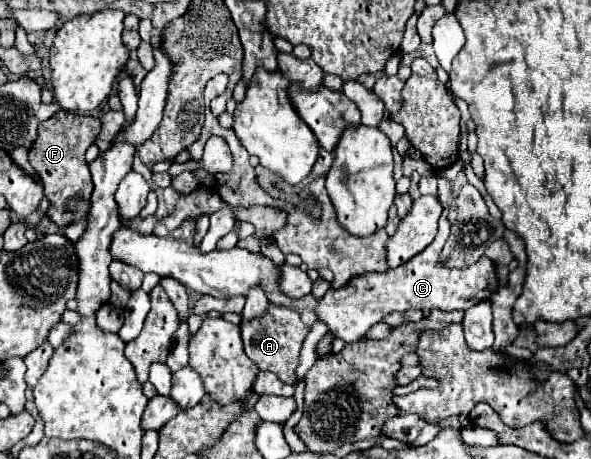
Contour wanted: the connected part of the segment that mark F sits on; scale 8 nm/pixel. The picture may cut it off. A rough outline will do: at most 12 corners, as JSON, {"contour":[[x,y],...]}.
{"contour":[[57,111],[29,161],[59,229],[89,215],[97,117]]}

